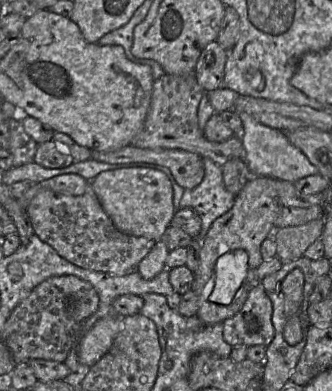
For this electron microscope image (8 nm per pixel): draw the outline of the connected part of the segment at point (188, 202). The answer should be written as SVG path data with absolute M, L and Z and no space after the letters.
M203 158L205 175L201 183L192 190L185 189L180 200L180 208L192 208L201 218L201 230L197 238L203 241L212 223L225 213L227 213L234 205L235 196L230 193L224 185L222 167L216 164L210 158Z

